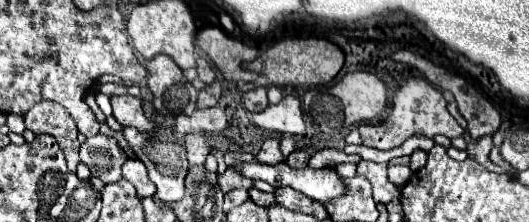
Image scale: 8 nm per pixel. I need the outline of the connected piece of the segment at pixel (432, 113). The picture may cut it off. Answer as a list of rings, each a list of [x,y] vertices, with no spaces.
[[[411,77],[409,81],[405,81],[401,85],[401,89],[393,95],[393,111],[391,115],[381,121],[381,123],[361,123],[359,125],[359,133],[361,133],[361,143],[367,147],[375,147],[375,149],[395,149],[399,147],[405,139],[413,137],[413,135],[425,135],[425,137],[435,137],[435,135],[445,135],[449,139],[463,135],[461,125],[451,117],[451,113],[447,111],[447,101],[443,97],[443,93],[429,85],[429,81],[421,79],[421,77]]]

